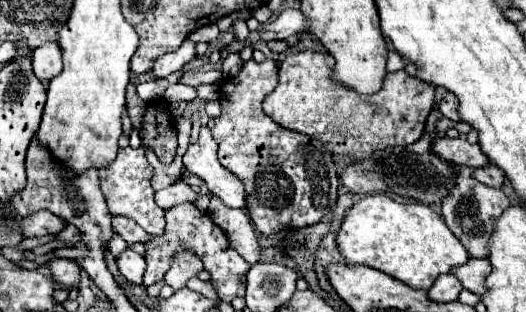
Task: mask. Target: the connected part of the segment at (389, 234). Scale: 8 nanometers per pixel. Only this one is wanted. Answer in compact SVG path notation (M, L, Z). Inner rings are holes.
M385 193L367 195L347 211L337 233L337 247L349 265L373 267L425 291L439 275L469 259L467 249L429 205L397 203Z

